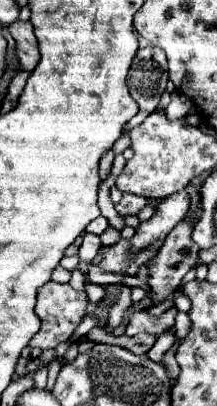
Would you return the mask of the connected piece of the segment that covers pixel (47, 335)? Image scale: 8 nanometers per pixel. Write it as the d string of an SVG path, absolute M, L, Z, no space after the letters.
M55 281L45 283L37 291L37 307L35 307L37 315L41 319L41 329L35 335L35 339L31 339L29 347L39 347L41 351L45 351L45 349L53 349L59 343L67 341L73 335L73 331L77 329L77 325L83 321L87 303L89 303L89 299L87 299L85 291L75 291L71 285L61 285Z

